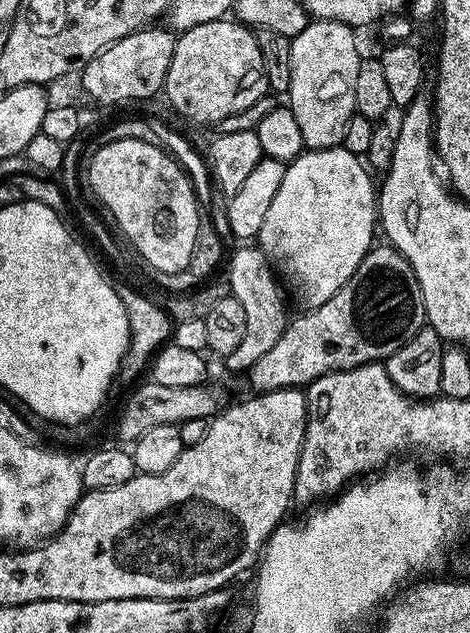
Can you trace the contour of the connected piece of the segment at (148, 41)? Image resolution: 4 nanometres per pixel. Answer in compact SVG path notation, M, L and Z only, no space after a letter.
M148 26L129 34L101 50L81 69L83 88L91 100L99 104L127 104L130 100L147 100L163 92L165 74L169 74L169 62L173 62L173 50L177 39L174 31L166 27Z

